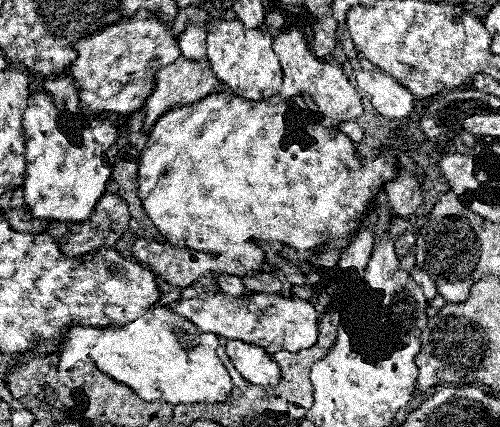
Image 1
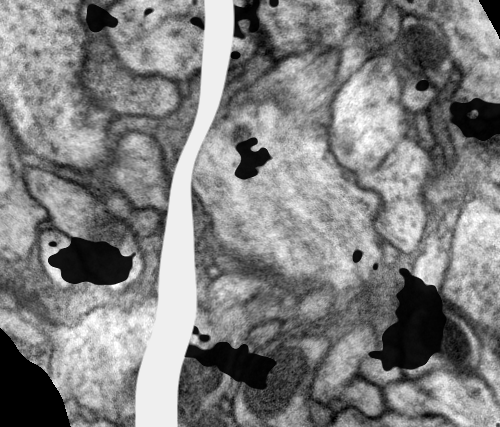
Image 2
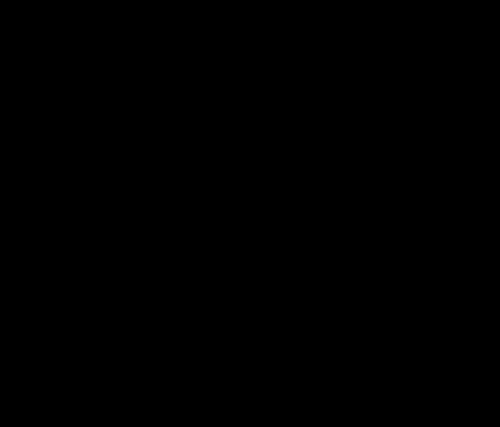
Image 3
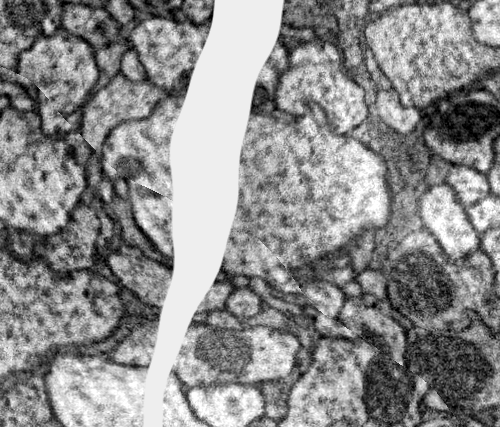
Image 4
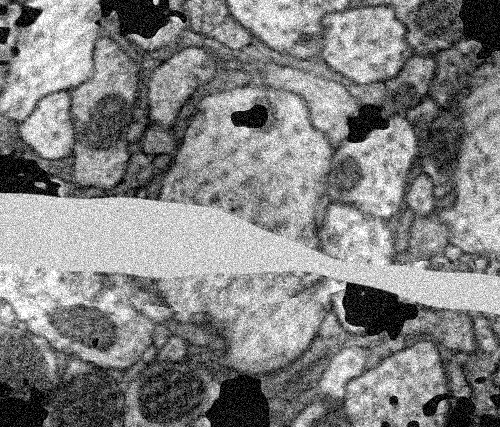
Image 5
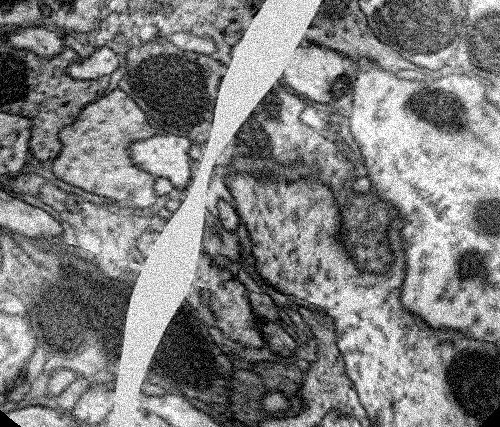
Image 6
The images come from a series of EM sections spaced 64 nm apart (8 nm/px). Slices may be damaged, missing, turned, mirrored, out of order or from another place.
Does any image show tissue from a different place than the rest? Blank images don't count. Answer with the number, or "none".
6

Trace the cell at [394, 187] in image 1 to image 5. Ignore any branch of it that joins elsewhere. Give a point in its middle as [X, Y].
[194, 334]

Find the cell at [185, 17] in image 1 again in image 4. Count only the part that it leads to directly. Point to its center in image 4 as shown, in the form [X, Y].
[109, 58]

